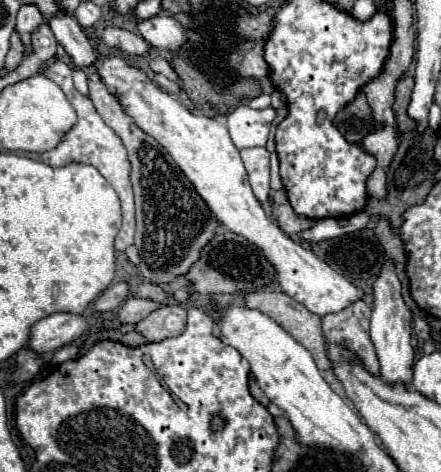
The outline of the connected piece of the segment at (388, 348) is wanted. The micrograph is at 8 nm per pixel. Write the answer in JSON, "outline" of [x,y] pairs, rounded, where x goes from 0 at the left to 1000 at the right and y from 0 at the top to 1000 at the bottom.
{"outline":[[[873,553],[846,604],[846,667],[841,667],[841,697],[837,697],[864,773],[864,803],[873,811],[927,816],[937,803],[941,744],[932,735],[932,676],[937,676],[932,659],[918,650],[909,629],[909,600],[896,583],[896,566]]]}

